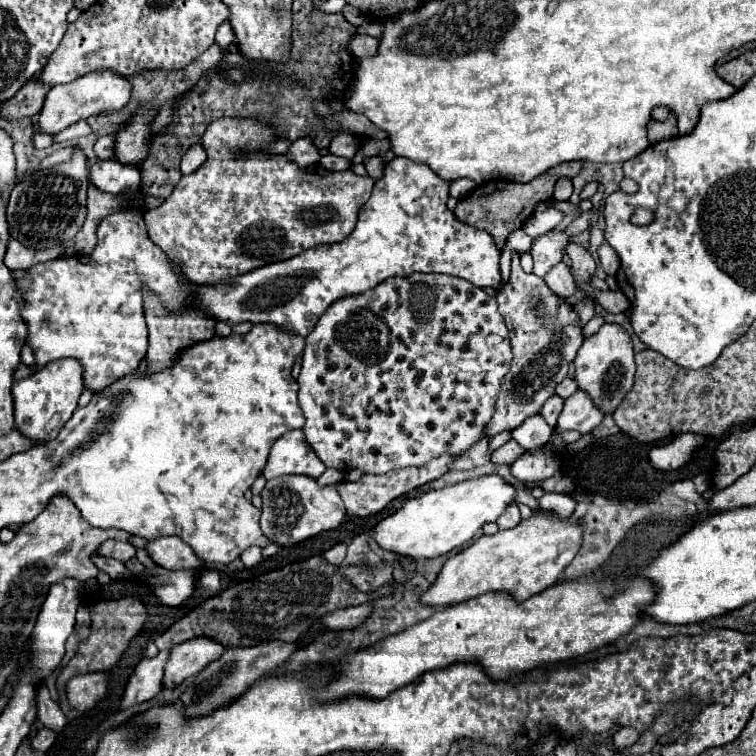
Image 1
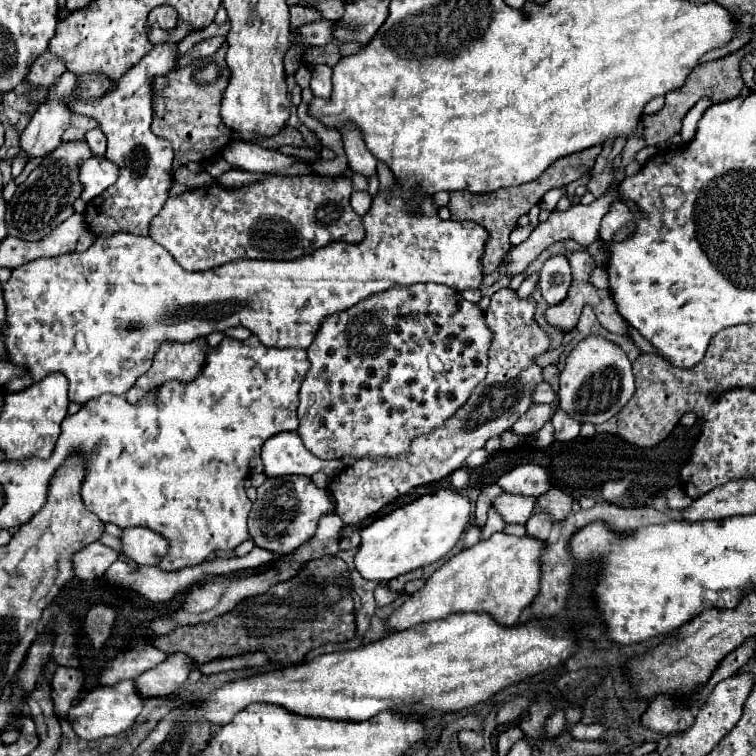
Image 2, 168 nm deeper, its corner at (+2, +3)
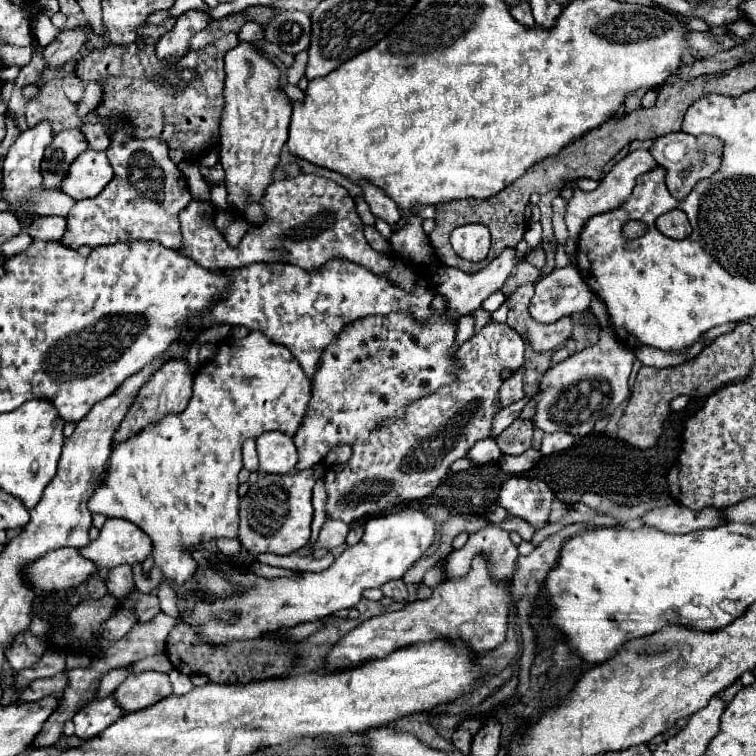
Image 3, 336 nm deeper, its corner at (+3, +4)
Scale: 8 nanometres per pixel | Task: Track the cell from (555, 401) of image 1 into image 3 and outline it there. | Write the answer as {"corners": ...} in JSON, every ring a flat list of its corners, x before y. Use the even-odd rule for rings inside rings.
{"corners":[[516,419,496,437,496,443,504,455,520,455,532,445,532,433,534,423,530,419]]}

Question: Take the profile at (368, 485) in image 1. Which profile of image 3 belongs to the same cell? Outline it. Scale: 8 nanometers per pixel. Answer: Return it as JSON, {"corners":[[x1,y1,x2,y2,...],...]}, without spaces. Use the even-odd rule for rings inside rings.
{"corners":[[490,319,456,351,462,373,454,385,418,399,410,405,402,421,382,425,370,435,370,441,358,441,358,445,352,445,352,457,346,463,328,467,324,475,328,493,326,515,330,519,354,523,358,519,386,513,398,503,428,497,448,475,450,465,456,459,466,457,478,439,490,435,494,415,502,409,498,399,500,387,506,381,502,373,514,373,524,363,524,351,526,343,520,333,514,333,508,323,496,323],[362,483,378,485,380,493,368,491,358,501,350,501,352,491]]}

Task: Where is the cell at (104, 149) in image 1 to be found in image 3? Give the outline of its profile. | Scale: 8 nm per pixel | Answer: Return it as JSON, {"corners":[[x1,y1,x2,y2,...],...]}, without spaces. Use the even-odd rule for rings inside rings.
{"corners":[[84,123,82,125,82,133,88,139,88,147,90,149,94,149,94,151,106,151,108,149,110,137,108,137,108,129,104,125,100,125,100,123,94,123,94,125,92,123]]}

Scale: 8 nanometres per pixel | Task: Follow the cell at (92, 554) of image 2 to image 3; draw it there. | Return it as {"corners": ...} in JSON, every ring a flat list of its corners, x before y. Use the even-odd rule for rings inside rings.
{"corners":[[76,547,50,551,26,567,26,577,38,591,62,591,78,587,98,571,94,561,86,561]]}

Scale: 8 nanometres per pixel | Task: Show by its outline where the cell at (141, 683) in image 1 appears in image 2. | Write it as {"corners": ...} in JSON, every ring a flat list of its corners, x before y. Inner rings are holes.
{"corners":[[123,680,117,682,115,686,97,686,95,690,91,690,75,708,71,708,69,722,79,738,99,740,127,730,139,716,141,708,143,708,143,698,135,692,133,680]]}

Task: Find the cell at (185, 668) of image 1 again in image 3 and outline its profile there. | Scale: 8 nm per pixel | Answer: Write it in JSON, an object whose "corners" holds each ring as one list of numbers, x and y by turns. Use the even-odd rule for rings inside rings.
{"corners":[[144,671,130,675,116,691,116,701,126,711,146,709,172,693,172,683,166,673]]}

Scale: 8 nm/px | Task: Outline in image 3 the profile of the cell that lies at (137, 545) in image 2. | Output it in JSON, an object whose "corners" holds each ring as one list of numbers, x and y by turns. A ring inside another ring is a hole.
{"corners":[[108,519,96,541,90,541,80,553,94,559,98,567,118,567,122,563,142,563,152,553,150,537,124,519]]}

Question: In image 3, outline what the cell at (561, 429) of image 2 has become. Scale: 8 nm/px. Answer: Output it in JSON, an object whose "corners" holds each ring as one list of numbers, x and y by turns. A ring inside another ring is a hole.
{"corners":[[556,431,556,433,546,433,542,439,542,455,550,455,550,453,558,453,568,449,574,443,574,437,570,437,570,433,566,431]]}

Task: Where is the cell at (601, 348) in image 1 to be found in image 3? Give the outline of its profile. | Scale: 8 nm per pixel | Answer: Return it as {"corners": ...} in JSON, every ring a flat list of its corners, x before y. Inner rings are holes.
{"corners":[[602,333,600,341,584,351,574,353,562,363,548,369,540,379,542,399,538,403,534,425,546,433,568,431,572,435,586,435,592,431,594,423,610,417,618,405,630,397,628,375,632,371,634,351,618,343,614,335]]}

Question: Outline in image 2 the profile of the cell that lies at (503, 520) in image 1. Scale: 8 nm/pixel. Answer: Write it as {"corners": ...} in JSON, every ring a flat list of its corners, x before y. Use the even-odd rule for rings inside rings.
{"corners":[[489,508,487,524,481,528,481,540,487,540,487,538,489,538,489,536,493,536,495,532,503,532,503,528,505,528,503,518,501,518,493,508]]}

